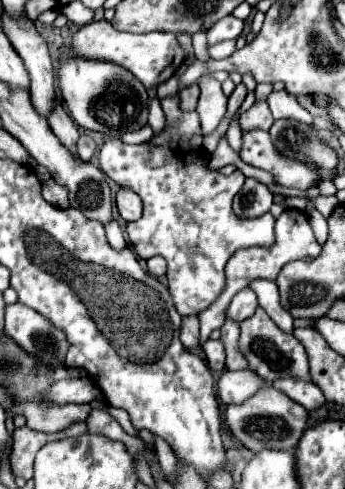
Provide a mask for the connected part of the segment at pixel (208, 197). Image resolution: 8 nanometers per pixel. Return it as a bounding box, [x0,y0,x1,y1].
[98,93,274,315]

